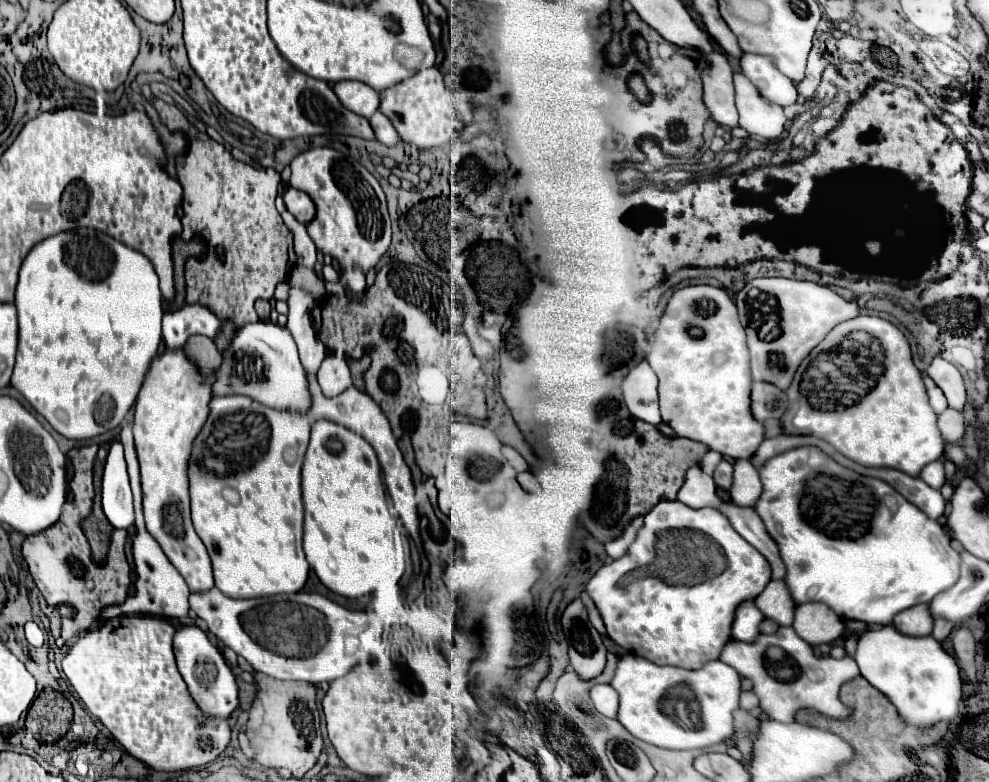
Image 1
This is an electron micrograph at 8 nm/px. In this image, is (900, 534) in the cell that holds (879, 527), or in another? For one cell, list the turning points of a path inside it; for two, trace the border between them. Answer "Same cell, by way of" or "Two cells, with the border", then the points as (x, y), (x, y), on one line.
Same cell, by way of (890, 530)

